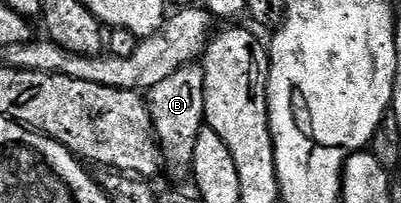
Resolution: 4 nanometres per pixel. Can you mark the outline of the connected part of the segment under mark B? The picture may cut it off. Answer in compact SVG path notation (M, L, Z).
M200 65L180 66L167 76L167 80L155 84L155 88L147 92L153 132L157 136L157 145L161 147L161 160L173 178L188 179L193 168L195 140L199 140L199 132L205 126L204 75Z

